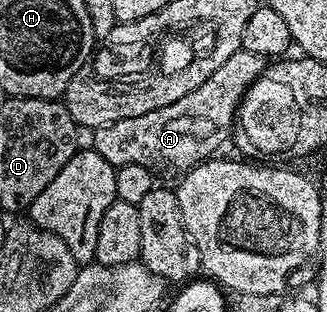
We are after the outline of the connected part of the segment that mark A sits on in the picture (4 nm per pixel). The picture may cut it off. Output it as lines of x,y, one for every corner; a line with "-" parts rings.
239,48
231,59
227,59
227,63
223,63
223,67
215,70
207,83
199,83
191,95
183,95
183,99
167,103
167,107
147,111
147,115
135,115
131,119
119,119
103,126
92,134
91,147
114,167
139,163
157,171
188,171
212,158
216,154
213,152
228,139
229,132
235,129
235,118
245,93
266,68
266,58

